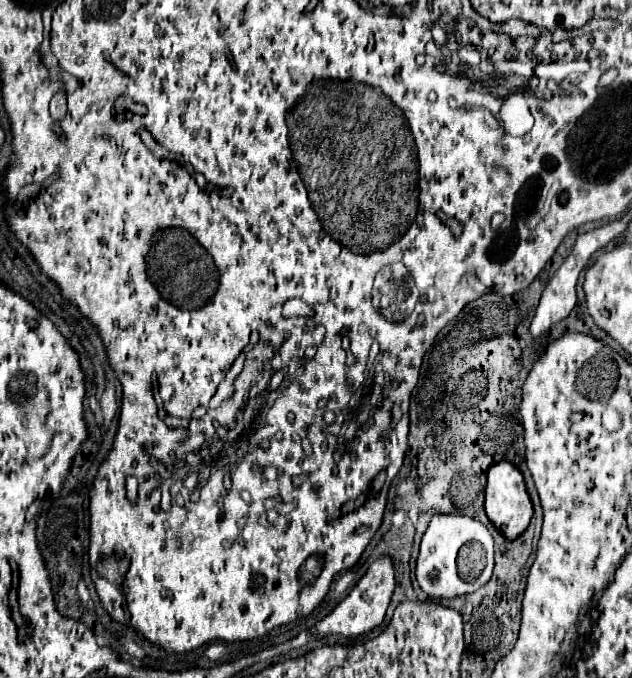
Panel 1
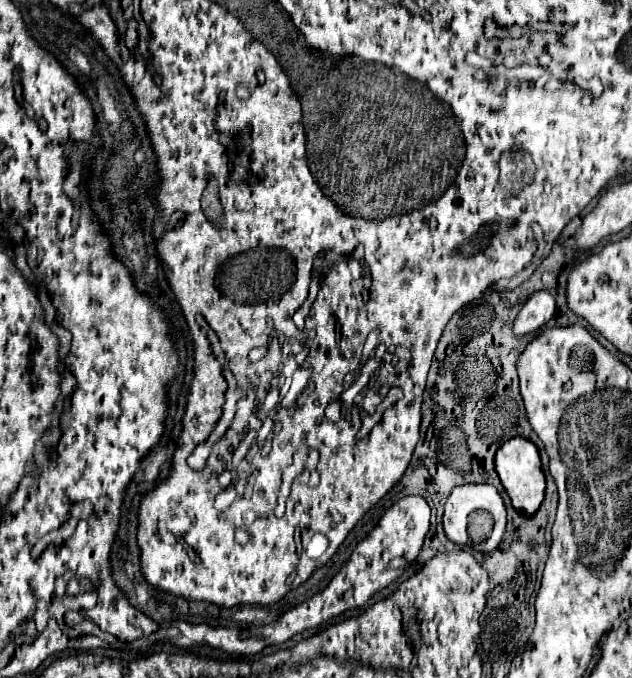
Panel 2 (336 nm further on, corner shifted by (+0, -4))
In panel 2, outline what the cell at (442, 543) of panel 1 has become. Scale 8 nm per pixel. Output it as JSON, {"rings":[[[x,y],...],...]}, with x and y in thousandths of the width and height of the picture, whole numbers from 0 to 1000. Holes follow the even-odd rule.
{"rings":[[[734,714],[734,717],[722,717],[715,723],[715,729],[706,737],[706,752],[703,752],[703,785],[706,785],[706,794],[715,796],[725,805],[741,805],[744,794],[737,788],[737,767],[741,767],[741,761],[750,752],[769,752],[782,764],[778,791],[763,805],[763,817],[775,817],[775,814],[782,814],[788,808],[788,802],[791,802],[791,796],[797,791],[797,782],[801,782],[801,749],[797,749],[797,740],[794,740],[788,723],[782,717],[775,717],[775,714]]]}

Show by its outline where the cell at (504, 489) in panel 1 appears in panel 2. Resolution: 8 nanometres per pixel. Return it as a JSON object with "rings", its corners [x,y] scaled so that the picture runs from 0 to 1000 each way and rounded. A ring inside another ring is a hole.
{"rings":[[[810,646],[785,667],[782,684],[785,684],[785,699],[794,711],[794,717],[801,720],[816,755],[826,755],[832,761],[848,758],[848,752],[854,749],[854,743],[861,737],[861,720],[864,720],[851,661],[832,646]]]}

